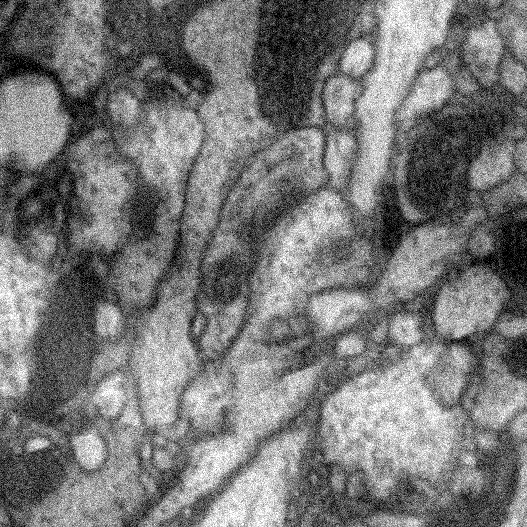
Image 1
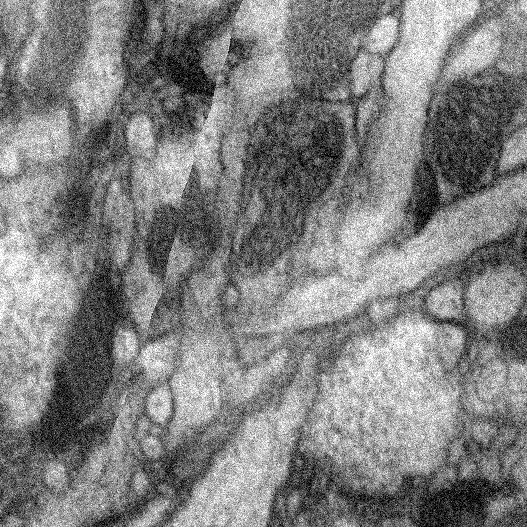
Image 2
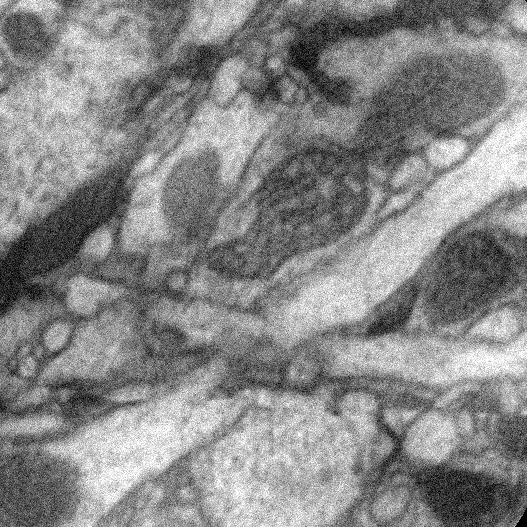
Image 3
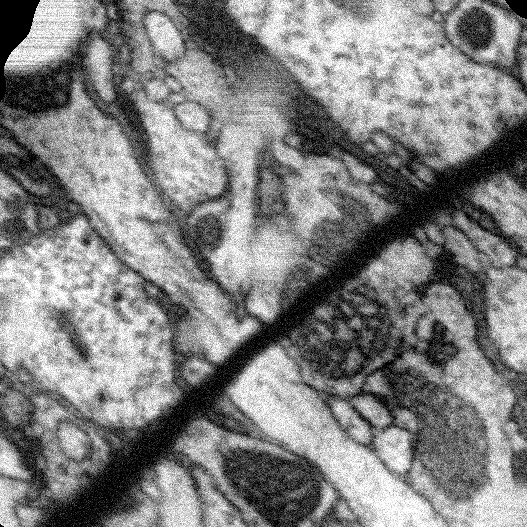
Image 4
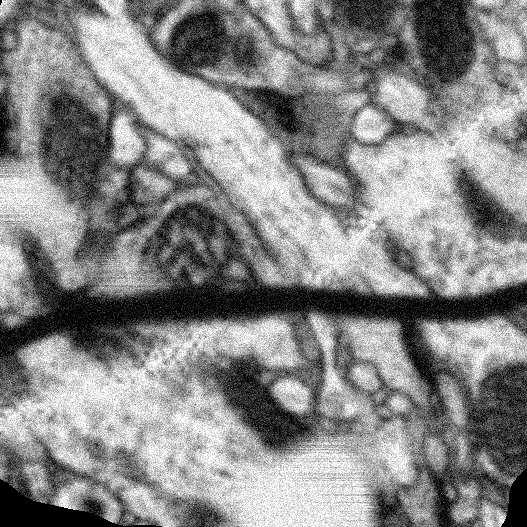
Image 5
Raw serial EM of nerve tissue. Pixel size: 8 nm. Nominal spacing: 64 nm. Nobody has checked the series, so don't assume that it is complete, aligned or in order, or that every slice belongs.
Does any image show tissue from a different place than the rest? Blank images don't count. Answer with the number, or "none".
none

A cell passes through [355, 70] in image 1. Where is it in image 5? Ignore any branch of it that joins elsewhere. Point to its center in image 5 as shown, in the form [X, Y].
[126, 149]

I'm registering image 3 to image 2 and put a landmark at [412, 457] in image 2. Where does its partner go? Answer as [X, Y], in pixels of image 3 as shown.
[280, 522]

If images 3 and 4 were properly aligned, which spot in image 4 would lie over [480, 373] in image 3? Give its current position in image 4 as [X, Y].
[169, 499]

